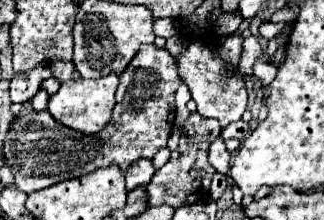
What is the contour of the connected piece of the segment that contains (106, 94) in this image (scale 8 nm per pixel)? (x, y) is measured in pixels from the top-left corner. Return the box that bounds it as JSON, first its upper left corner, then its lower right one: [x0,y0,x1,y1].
[48,71,118,133]

